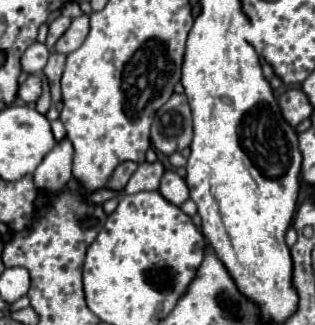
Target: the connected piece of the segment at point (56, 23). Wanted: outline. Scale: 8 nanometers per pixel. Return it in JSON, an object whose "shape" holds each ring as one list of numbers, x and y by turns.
{"shape":[[59,16,59,18,55,18,51,24,49,24,49,34,47,34,47,48,53,52,55,48,55,42,65,34,65,30,69,28,69,24,71,24,71,18,67,18,67,16]]}

